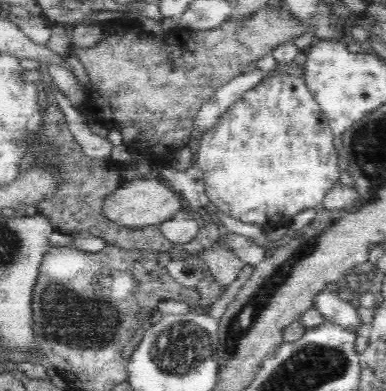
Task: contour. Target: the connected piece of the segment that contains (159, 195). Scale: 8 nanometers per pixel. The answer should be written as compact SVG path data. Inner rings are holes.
M156 177L151 179L138 179L118 186L112 195L108 195L106 215L108 220L116 224L126 224L128 227L144 227L146 224L159 224L172 219L180 213L182 201L174 193L174 188L164 187Z

